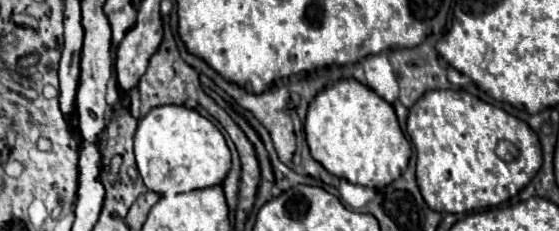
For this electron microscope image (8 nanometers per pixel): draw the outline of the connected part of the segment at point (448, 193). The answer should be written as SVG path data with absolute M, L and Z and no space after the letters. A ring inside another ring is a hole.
M433 90L423 94L423 98L419 98L413 104L413 108L409 108L407 134L411 136L411 142L415 144L417 150L415 175L419 190L427 206L431 206L431 210L439 214L447 214L447 212L461 214L461 212L497 206L513 198L521 188L525 188L543 162L539 138L523 120L475 98L469 92ZM501 140L513 142L519 148L519 156L513 162L495 162L495 146Z

